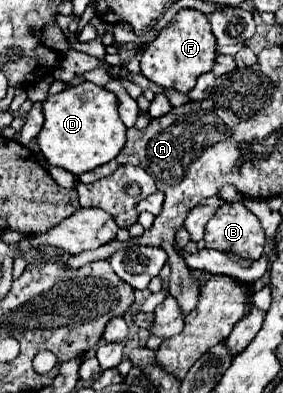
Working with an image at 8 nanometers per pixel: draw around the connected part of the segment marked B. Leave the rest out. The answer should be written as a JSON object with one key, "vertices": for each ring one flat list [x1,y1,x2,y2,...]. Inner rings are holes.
{"vertices":[[239,201,221,205,205,227,207,247,251,261,261,257,265,241,267,235,259,219]]}

